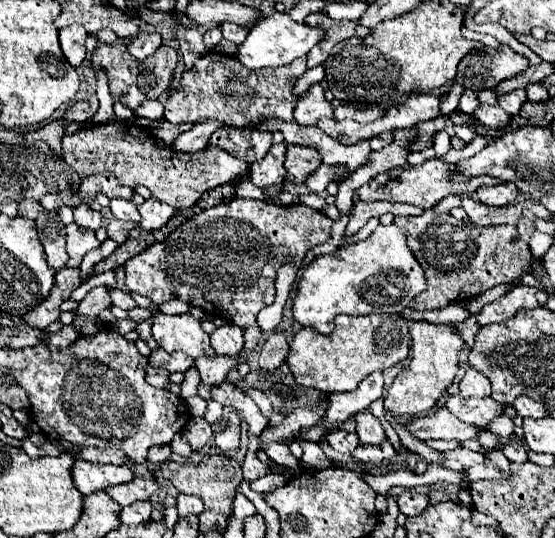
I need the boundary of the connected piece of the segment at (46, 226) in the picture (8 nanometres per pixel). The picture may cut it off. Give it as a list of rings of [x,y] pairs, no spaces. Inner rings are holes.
[[[42,211],[36,219],[36,229],[40,243],[46,251],[48,265],[54,271],[62,271],[68,263],[68,253],[66,253],[66,233],[64,233],[64,223],[60,221],[56,211]]]

